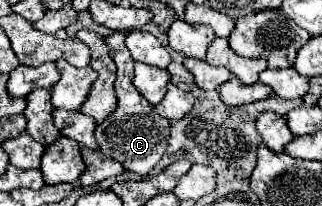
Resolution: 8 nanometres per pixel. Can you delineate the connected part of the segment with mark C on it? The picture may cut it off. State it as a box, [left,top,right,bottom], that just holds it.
[94,32,170,176]

